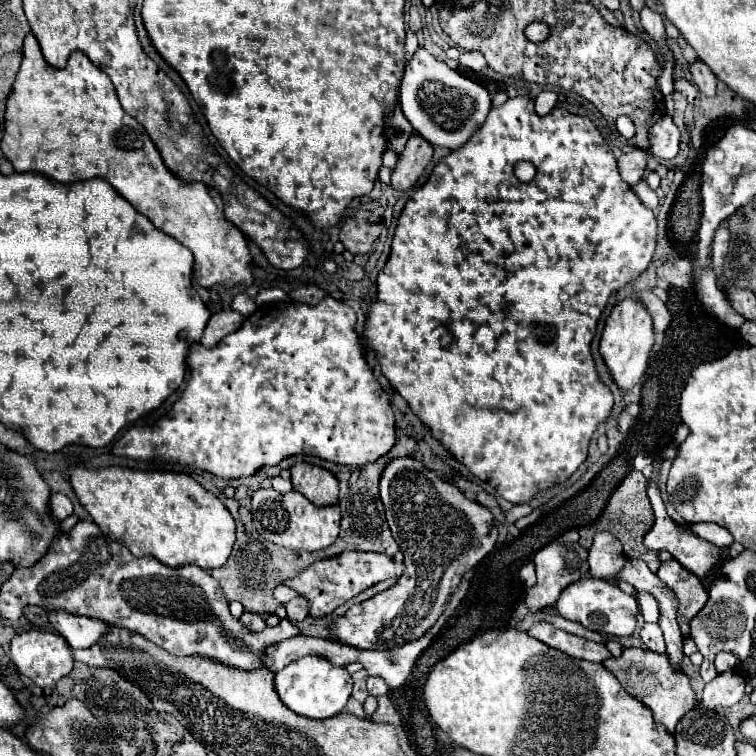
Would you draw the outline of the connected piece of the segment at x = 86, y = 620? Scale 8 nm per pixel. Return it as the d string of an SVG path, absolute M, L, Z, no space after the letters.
M47 613L51 625L73 649L87 649L99 641L109 625L91 617L71 617L71 613Z

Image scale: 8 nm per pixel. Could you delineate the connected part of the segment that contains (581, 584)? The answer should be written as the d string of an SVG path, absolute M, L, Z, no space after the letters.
M579 579L571 583L555 603L557 613L569 621L577 621L583 627L611 637L627 637L637 627L637 601L633 595L623 593L615 583L603 579Z

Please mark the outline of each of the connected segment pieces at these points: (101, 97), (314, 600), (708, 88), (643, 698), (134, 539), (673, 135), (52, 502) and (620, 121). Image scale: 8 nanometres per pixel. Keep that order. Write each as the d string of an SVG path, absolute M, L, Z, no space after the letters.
M29 33L25 37L23 63L17 73L13 91L7 99L5 137L1 141L1 151L19 173L33 171L63 183L77 183L85 179L109 181L157 229L193 251L193 277L197 285L233 287L237 283L249 285L253 281L247 239L235 225L231 225L223 217L221 195L203 183L183 185L177 177L173 177L173 173L165 167L151 137L145 133L143 125L123 111L111 79L101 69L91 65L85 53L73 53L65 69L55 69L43 59L35 35Z
M343 551L341 555L313 563L303 573L299 573L295 579L285 581L285 585L293 587L295 591L299 591L303 597L311 601L311 617L325 617L325 615L331 615L343 603L347 603L349 599L357 597L361 591L369 589L371 585L385 581L385 579L397 579L403 571L405 571L405 565L395 561L389 555Z
M693 59L689 61L689 73L695 81L695 85L699 87L699 91L707 97L715 95L715 87L717 87L717 77L711 73L711 69L701 61L701 59Z
M629 647L623 649L623 655L619 659L611 657L603 665L619 679L619 683L631 697L639 699L643 705L647 705L653 711L655 723L663 725L669 733L673 733L679 719L697 703L695 693L689 685L689 677L685 673L675 671L669 665L667 655L659 655L641 647Z
M77 467L71 471L71 485L99 529L135 557L151 555L173 569L193 563L207 571L225 565L231 555L235 543L231 513L187 473L145 473L123 467L93 471Z
M671 117L659 119L649 129L649 151L659 159L673 159L679 151L679 129L675 127Z
M51 493L49 497L49 515L53 517L55 523L61 523L65 517L73 513L73 505L67 495L63 493Z
M622 115L616 120L617 131L626 139L632 138L634 135L634 124L629 117Z

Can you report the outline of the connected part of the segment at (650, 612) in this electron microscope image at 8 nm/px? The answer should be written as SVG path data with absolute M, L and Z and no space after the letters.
M639 593L637 601L639 601L639 607L641 607L641 613L643 613L645 621L647 623L657 623L659 607L657 607L655 597L651 597L651 593Z

